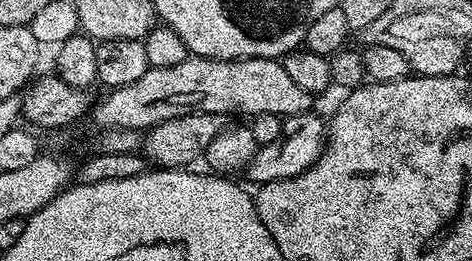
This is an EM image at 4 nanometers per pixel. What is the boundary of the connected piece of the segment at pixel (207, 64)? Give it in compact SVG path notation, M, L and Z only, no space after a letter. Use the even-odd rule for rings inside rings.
M189 55L185 63L147 69L141 79L112 89L106 95L108 97L93 109L94 124L105 129L146 131L186 113L240 113L243 119L277 115L286 119L313 109L312 94L297 87L286 73L282 60L274 57L222 61Z

